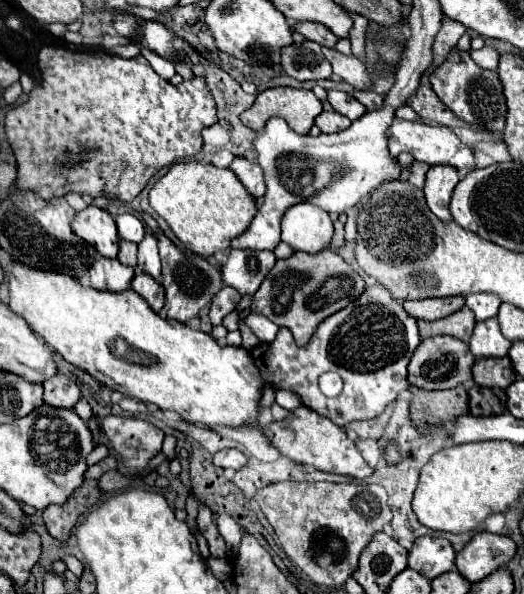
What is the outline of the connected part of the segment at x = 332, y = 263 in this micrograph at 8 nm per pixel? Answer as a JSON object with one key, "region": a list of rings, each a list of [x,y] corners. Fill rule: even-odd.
{"region":[[[325,248],[319,254],[293,252],[287,260],[277,260],[273,270],[263,280],[261,288],[253,296],[251,310],[261,312],[277,326],[285,326],[293,332],[293,338],[299,346],[305,346],[313,336],[319,322],[335,314],[347,302],[353,302],[365,290],[365,282],[353,268],[333,250]]]}

